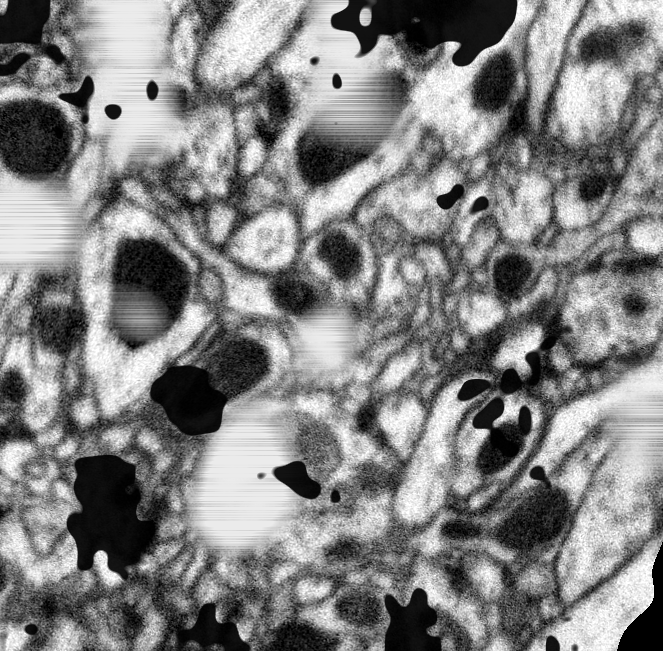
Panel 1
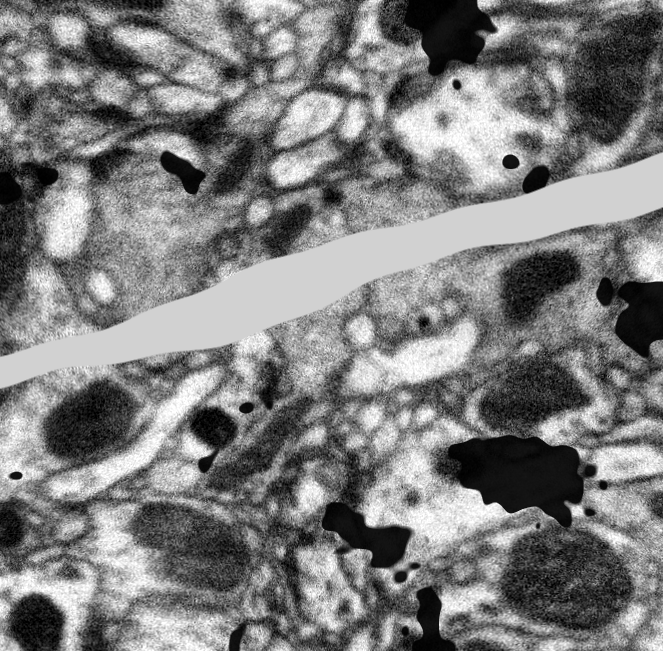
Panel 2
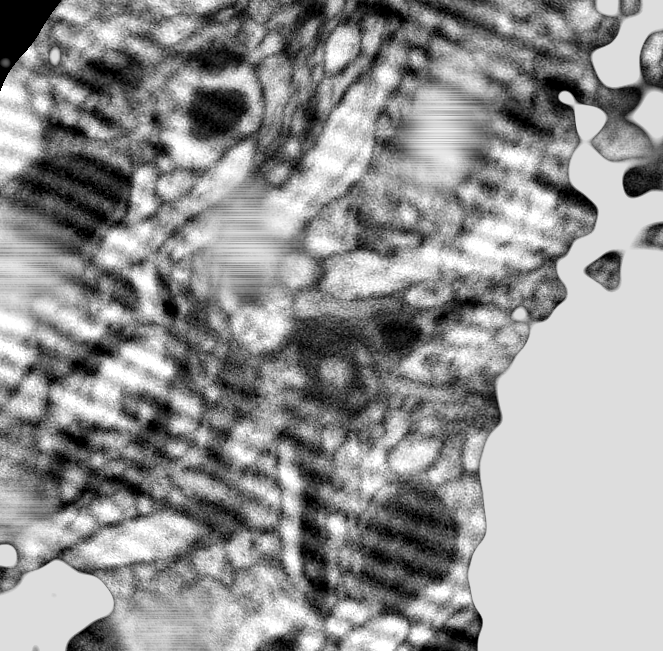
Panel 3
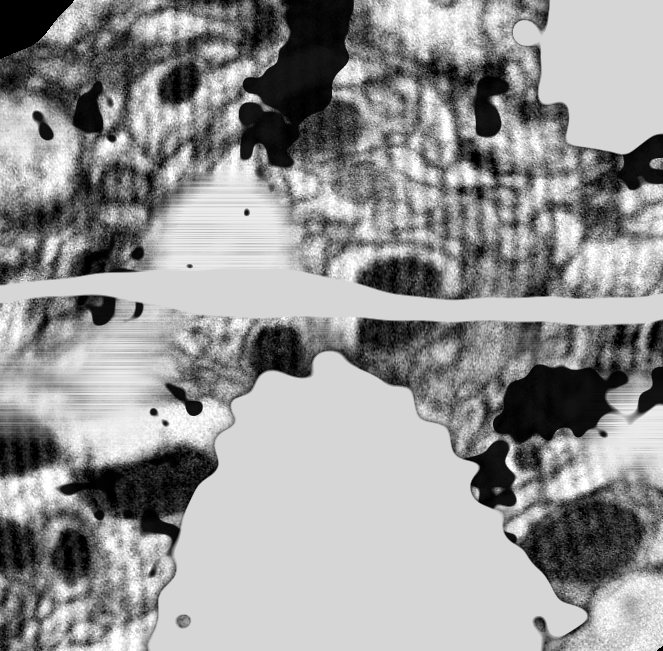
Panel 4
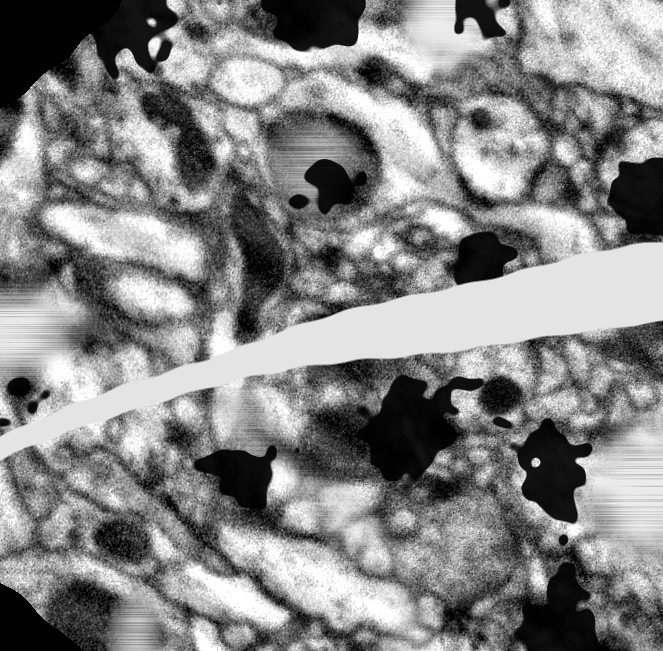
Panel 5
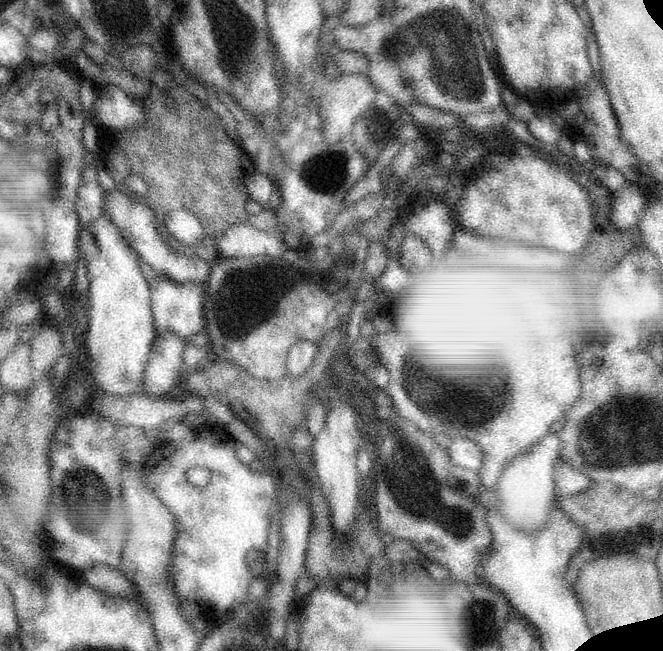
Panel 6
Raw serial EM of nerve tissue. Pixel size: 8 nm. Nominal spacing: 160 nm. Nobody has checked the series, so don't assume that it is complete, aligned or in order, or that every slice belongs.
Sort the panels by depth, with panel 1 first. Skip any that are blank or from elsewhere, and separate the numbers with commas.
1, 4, 3, 5, 6, 2

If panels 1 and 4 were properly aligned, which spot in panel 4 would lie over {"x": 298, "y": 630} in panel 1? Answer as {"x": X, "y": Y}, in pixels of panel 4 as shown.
{"x": 447, "y": 52}

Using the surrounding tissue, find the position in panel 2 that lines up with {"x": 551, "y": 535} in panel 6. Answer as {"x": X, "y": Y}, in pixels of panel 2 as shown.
{"x": 648, "y": 479}

